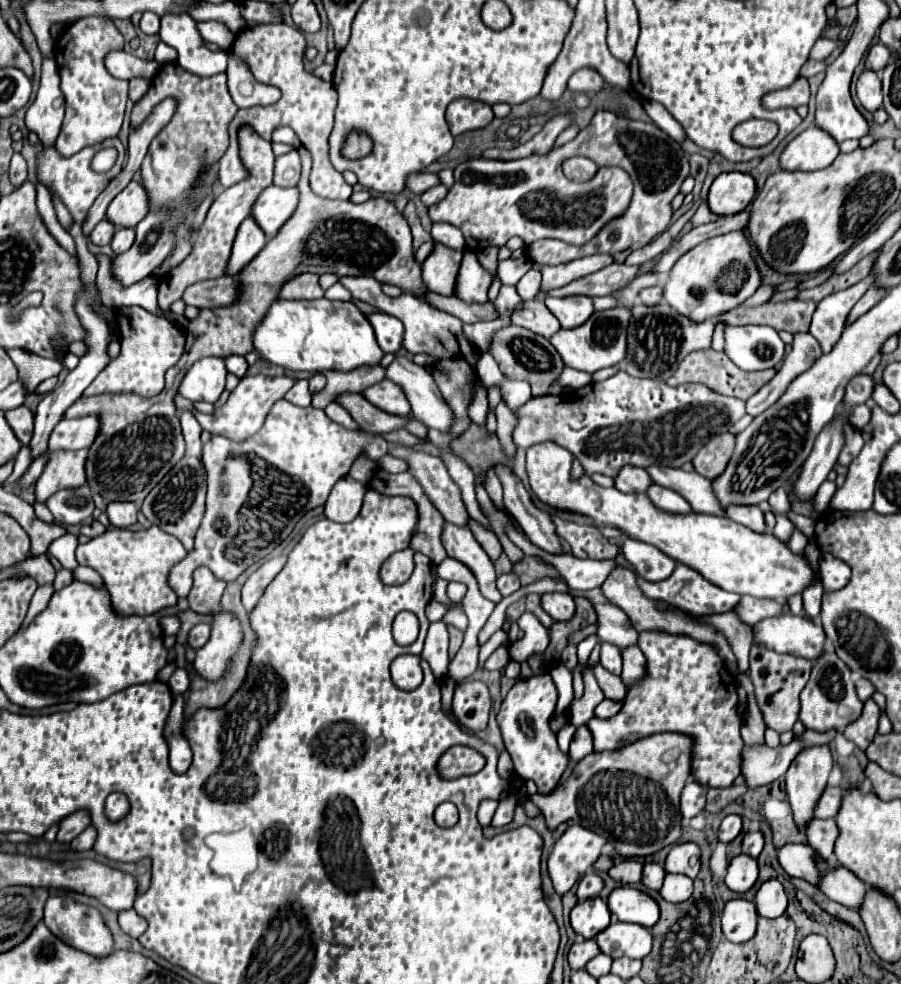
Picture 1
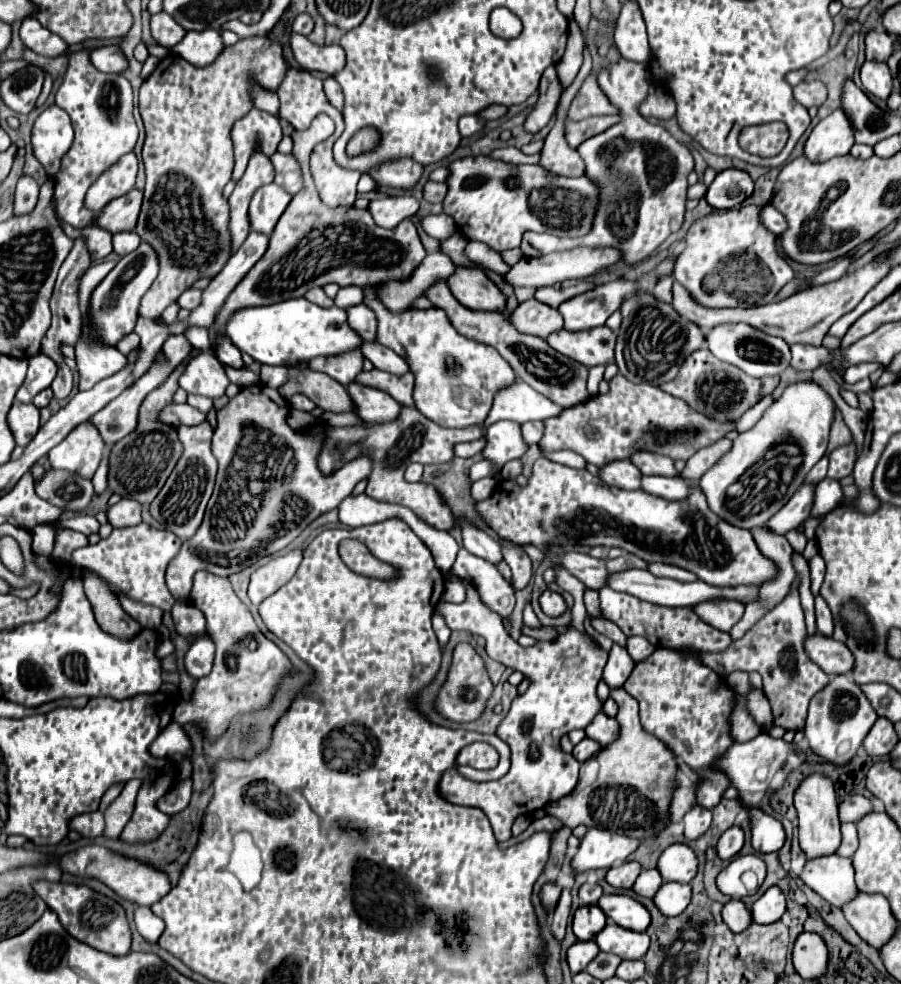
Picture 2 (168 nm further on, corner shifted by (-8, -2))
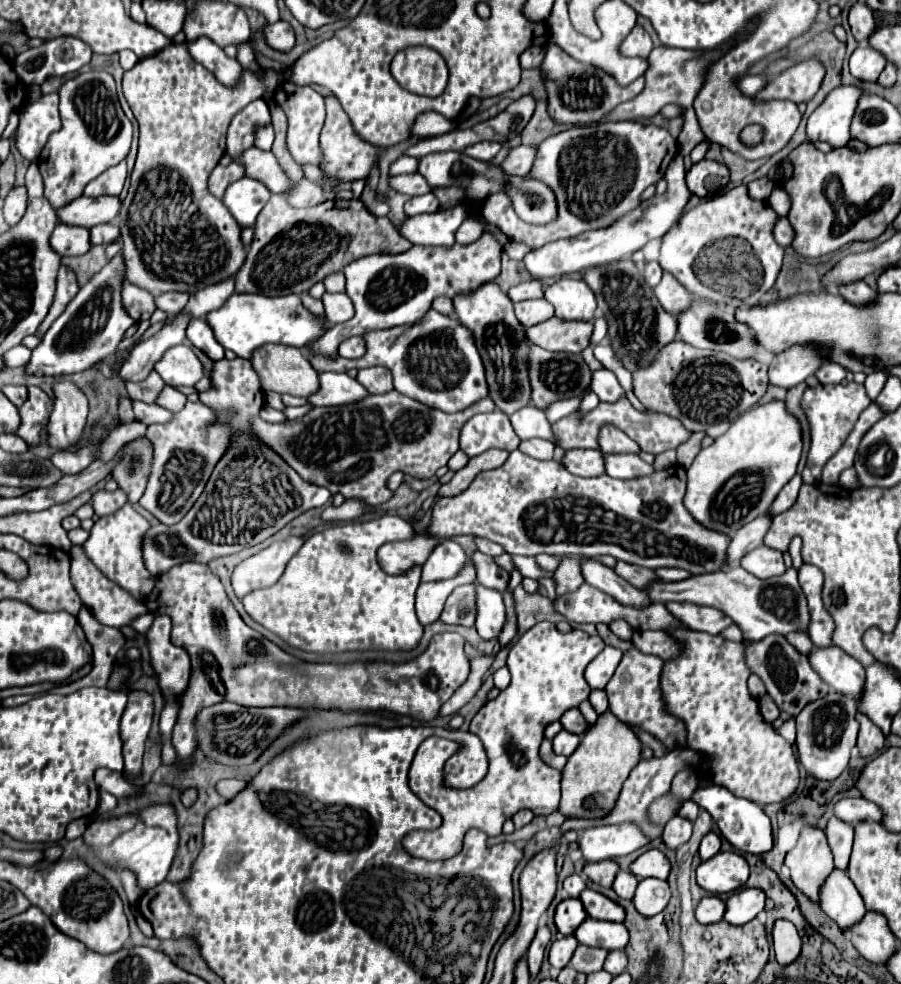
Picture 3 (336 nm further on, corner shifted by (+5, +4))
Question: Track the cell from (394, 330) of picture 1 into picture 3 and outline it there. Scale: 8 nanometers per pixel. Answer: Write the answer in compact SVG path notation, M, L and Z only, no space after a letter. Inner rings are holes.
M323 294L323 304L327 308L327 320L329 324L339 324L349 318L353 318L353 304L347 294Z

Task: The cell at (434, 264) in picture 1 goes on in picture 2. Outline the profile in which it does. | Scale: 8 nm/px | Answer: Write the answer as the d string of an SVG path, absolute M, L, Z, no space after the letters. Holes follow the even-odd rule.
M456 266L454 274L446 278L446 284L454 298L472 310L502 310L504 294L502 290L484 274L480 268Z

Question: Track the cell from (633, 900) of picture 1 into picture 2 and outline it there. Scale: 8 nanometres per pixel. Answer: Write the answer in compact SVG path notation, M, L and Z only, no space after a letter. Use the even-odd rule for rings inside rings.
M602 896L598 900L598 906L622 928L644 932L650 926L650 912L630 896Z

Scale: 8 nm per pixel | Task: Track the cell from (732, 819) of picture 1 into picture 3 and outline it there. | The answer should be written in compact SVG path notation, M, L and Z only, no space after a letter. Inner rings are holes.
M715 832L705 834L703 840L701 840L701 846L699 846L699 856L701 856L701 860L703 860L703 862L709 860L711 856L715 856L715 854L719 852L719 848L721 848L721 838L719 838Z

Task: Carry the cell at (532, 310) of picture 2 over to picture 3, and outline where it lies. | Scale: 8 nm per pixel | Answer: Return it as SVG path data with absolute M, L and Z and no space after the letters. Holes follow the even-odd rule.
M545 298L523 300L515 304L515 316L525 328L529 328L529 326L549 320L553 316L553 306Z

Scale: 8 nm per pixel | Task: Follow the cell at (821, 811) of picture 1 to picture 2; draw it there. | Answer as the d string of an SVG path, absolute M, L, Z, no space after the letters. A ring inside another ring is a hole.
M852 794L840 802L840 822L858 822L864 814L872 810L870 800L862 794Z

